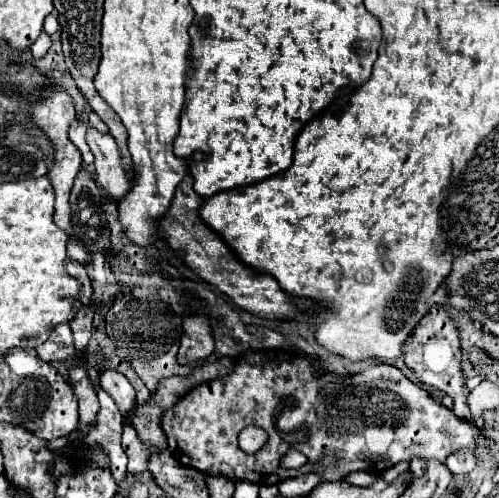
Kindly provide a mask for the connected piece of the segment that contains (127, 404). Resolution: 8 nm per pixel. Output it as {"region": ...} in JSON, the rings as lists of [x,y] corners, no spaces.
{"region":[[[105,369],[101,373],[101,387],[113,397],[113,401],[117,403],[121,415],[123,415],[123,421],[129,423],[129,415],[131,411],[137,407],[137,397],[135,397],[135,389],[133,385],[127,381],[125,375],[117,373],[115,369]]]}

